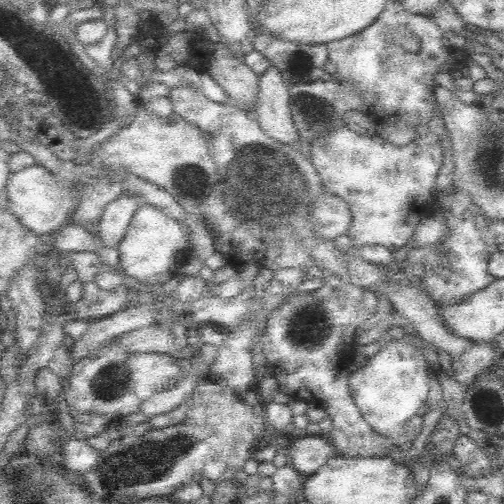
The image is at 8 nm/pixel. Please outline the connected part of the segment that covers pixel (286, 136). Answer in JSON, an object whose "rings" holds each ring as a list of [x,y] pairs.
{"rings":[[[272,66],[259,76],[253,115],[266,136],[294,147],[301,140],[291,117],[289,83]]]}

